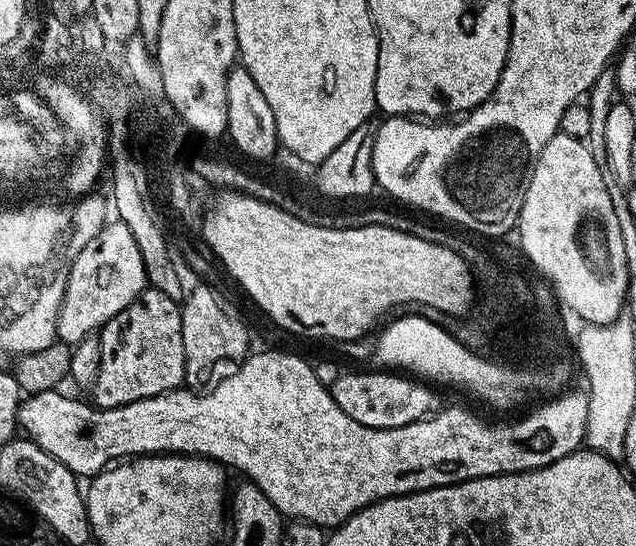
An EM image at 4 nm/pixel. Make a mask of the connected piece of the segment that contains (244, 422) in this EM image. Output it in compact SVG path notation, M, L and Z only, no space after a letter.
M262 351L259 355L254 353L243 359L239 363L236 373L232 373L232 377L220 381L220 385L216 385L216 389L201 393L189 389L165 391L156 397L144 397L140 401L132 401L128 405L120 405L119 407L99 407L90 401L81 403L80 400L73 399L70 395L61 395L61 390L58 389L36 393L29 396L19 407L18 426L33 443L40 445L40 449L44 449L44 453L56 457L56 461L63 463L73 475L79 477L99 475L107 467L139 455L198 455L202 459L212 459L227 469L235 467L242 474L242 477L255 483L261 489L264 497L268 497L268 501L272 501L272 505L276 505L278 512L287 520L315 523L320 528L333 529L339 527L346 519L351 519L356 512L362 511L368 505L378 503L382 499L391 499L397 495L411 495L417 491L427 491L437 487L450 487L454 483L472 481L480 477L515 475L521 471L535 471L560 461L560 457L568 457L573 451L579 450L583 446L586 426L588 425L588 401L590 400L590 396L585 390L572 390L547 398L543 402L546 403L543 407L538 407L535 411L528 412L523 419L514 419L511 423L489 423L488 420L481 419L476 412L469 411L466 407L443 406L433 415L428 415L425 419L416 421L412 425L400 425L392 429L376 429L368 425L360 425L360 421L352 421L352 417L348 417L348 413L344 413L344 409L340 409L340 405L336 405L336 401L330 396L329 387L318 382L313 366L309 362L306 364L300 356L285 355L282 351Z

